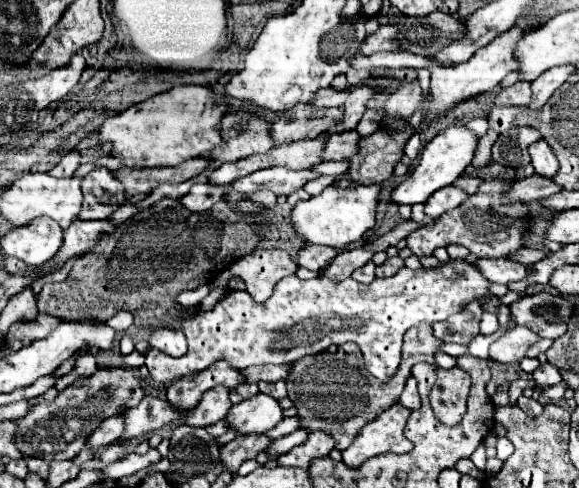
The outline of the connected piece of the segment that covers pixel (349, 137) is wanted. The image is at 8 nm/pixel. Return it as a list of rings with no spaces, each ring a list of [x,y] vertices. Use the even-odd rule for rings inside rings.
[[[344,131],[344,133],[330,133],[326,137],[324,149],[320,151],[322,161],[340,161],[344,157],[352,157],[358,151],[358,133],[356,131]]]

